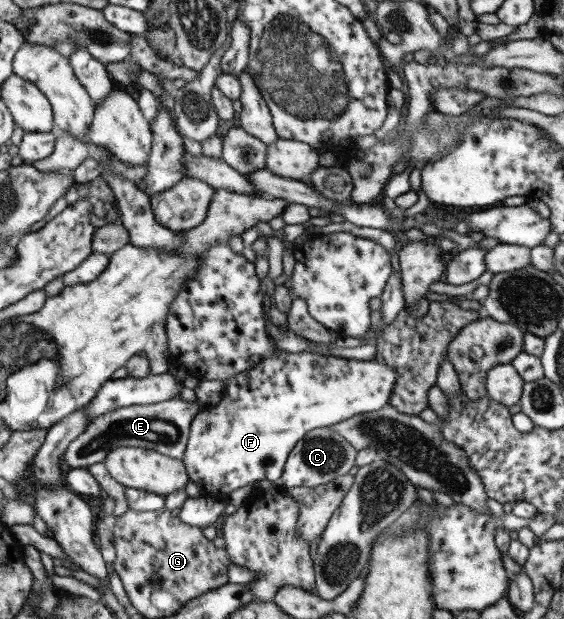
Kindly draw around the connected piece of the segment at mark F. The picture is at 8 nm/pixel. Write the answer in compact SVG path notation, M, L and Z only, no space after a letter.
M277 350L272 356L269 354L265 356L258 364L252 366L244 372L236 373L231 379L227 379L221 400L215 406L209 408L202 408L197 413L191 424L188 432L188 439L181 457L182 465L186 470L188 479L192 481L202 492L202 495L209 495L214 497L219 493L229 494L231 491L238 488L254 485L257 487L262 484L275 483L281 476L281 471L287 455L293 450L293 447L301 440L310 430L316 428L329 428L339 421L353 418L355 414L375 412L379 409L385 408L388 405L390 393L392 392L396 378L396 371L387 364L379 363L375 360L354 360L345 357L323 356L317 352L299 352L290 353L285 350Z

